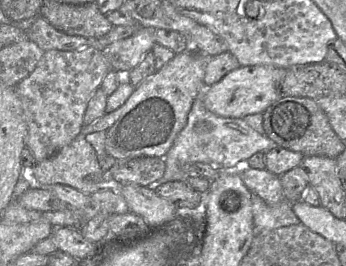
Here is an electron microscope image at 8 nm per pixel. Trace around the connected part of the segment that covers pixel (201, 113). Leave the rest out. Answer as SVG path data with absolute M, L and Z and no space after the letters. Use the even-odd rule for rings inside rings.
M204 87L194 99L184 128L179 132L173 145L164 157L165 172L160 180L147 186L156 190L169 181L185 180L183 166L188 163L205 163L216 166L220 171L238 171L246 166L246 161L257 152L266 152L280 147L267 136L262 136L242 118L220 117L206 109L203 101Z

